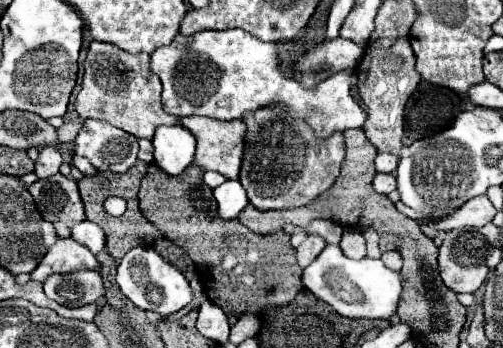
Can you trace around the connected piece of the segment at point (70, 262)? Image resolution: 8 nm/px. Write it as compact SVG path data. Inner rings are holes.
M59 238L49 252L45 254L45 258L41 260L41 264L29 274L31 280L35 282L45 282L45 278L49 278L51 274L71 274L77 270L101 270L101 264L97 262L95 254L77 244L73 238Z

